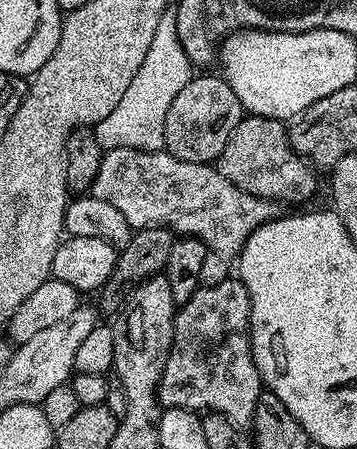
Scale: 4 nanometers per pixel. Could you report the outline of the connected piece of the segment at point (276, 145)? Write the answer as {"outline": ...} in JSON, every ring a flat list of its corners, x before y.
{"outline":[[244,116,243,121,237,123,237,131,229,135,229,143,225,143,225,151,221,151,217,168,233,187,266,201,284,201,287,205,295,205,291,207,299,207,315,193,316,166,293,148,288,126,277,119]]}

